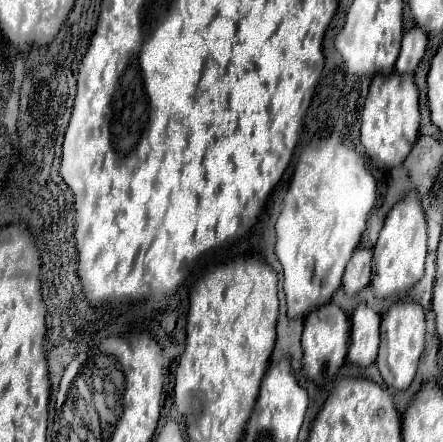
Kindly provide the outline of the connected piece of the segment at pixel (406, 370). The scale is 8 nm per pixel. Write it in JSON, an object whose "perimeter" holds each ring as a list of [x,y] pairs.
{"perimeter":[[[404,300],[396,302],[384,316],[382,316],[382,338],[380,338],[380,352],[378,352],[378,368],[384,378],[384,382],[396,390],[406,390],[416,374],[418,360],[424,350],[424,334],[426,334],[426,322],[424,322],[424,310],[418,302]]]}

